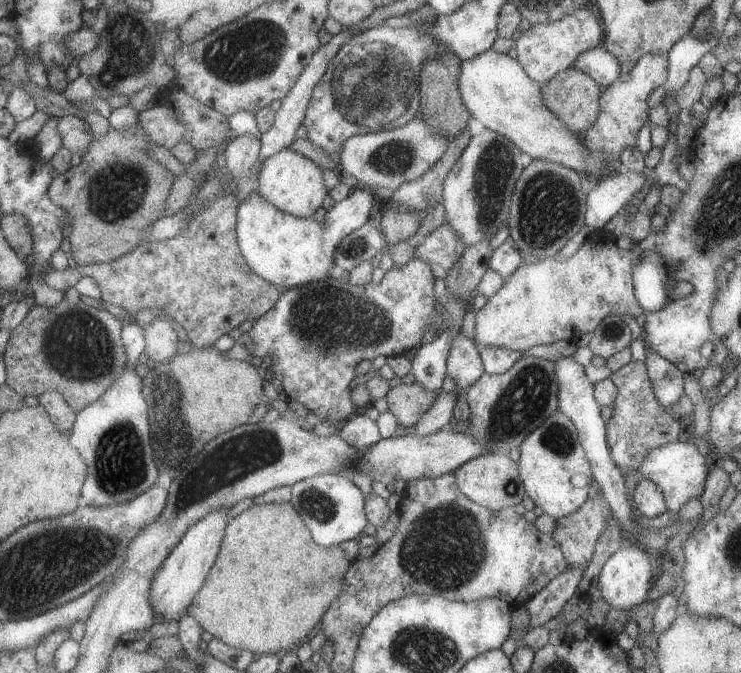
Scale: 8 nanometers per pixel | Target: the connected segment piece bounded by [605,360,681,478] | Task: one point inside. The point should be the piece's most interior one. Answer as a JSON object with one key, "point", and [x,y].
{"point":[638,423]}

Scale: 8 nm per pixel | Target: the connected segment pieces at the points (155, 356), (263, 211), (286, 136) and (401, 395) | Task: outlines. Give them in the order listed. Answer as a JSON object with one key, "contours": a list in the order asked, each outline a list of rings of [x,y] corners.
{"contours":[[[[155,318],[149,325],[141,325],[145,337],[144,353],[155,363],[165,362],[176,353],[182,335],[167,318]]],[[[365,186],[352,188],[347,198],[335,203],[328,212],[323,212],[319,220],[313,217],[296,217],[276,209],[267,200],[262,199],[255,192],[247,195],[236,210],[236,239],[237,246],[248,267],[263,280],[274,284],[283,291],[291,287],[298,287],[305,283],[312,283],[327,276],[336,274],[333,268],[335,250],[340,240],[367,223],[369,212],[373,208],[373,193]]],[[[341,28],[341,30],[337,33],[332,35],[331,40],[329,40],[328,43],[320,45],[320,47],[312,54],[312,57],[310,58],[310,61],[305,65],[304,71],[297,77],[297,80],[295,81],[295,84],[293,85],[293,88],[290,90],[289,93],[287,93],[281,100],[280,100],[280,107],[275,113],[275,118],[273,121],[273,126],[267,132],[264,132],[260,136],[260,153],[259,158],[261,160],[265,160],[269,155],[275,154],[276,152],[279,152],[281,149],[287,149],[290,144],[296,139],[295,137],[295,130],[297,130],[297,127],[302,124],[302,120],[313,90],[313,87],[315,86],[316,82],[319,82],[319,79],[321,76],[323,76],[323,73],[327,70],[328,64],[332,61],[332,58],[335,56],[335,53],[341,48],[341,46],[344,45],[344,42],[347,39],[350,39],[352,36],[356,36],[362,34],[361,32],[354,33],[351,30],[348,30],[346,28]]],[[[417,381],[411,385],[396,385],[385,395],[387,411],[391,413],[400,429],[409,432],[414,424],[423,416],[437,393],[423,388]]]]}

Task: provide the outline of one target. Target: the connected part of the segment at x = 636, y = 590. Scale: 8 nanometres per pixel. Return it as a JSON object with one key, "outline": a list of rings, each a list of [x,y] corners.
{"outline":[[[624,544],[621,549],[617,549],[614,553],[611,553],[611,556],[608,556],[599,571],[599,590],[603,600],[609,607],[621,610],[627,610],[645,602],[647,592],[654,585],[653,566],[654,564],[649,560],[649,556],[639,547]]]}

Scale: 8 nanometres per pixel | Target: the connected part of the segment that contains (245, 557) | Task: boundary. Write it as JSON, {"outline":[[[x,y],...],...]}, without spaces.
{"outline":[[[290,501],[252,504],[228,520],[215,562],[187,607],[186,614],[192,616],[212,638],[230,647],[252,652],[254,656],[280,655],[295,649],[305,641],[305,636],[342,592],[344,574],[351,563],[345,559],[339,545],[322,547],[311,538]]]}

